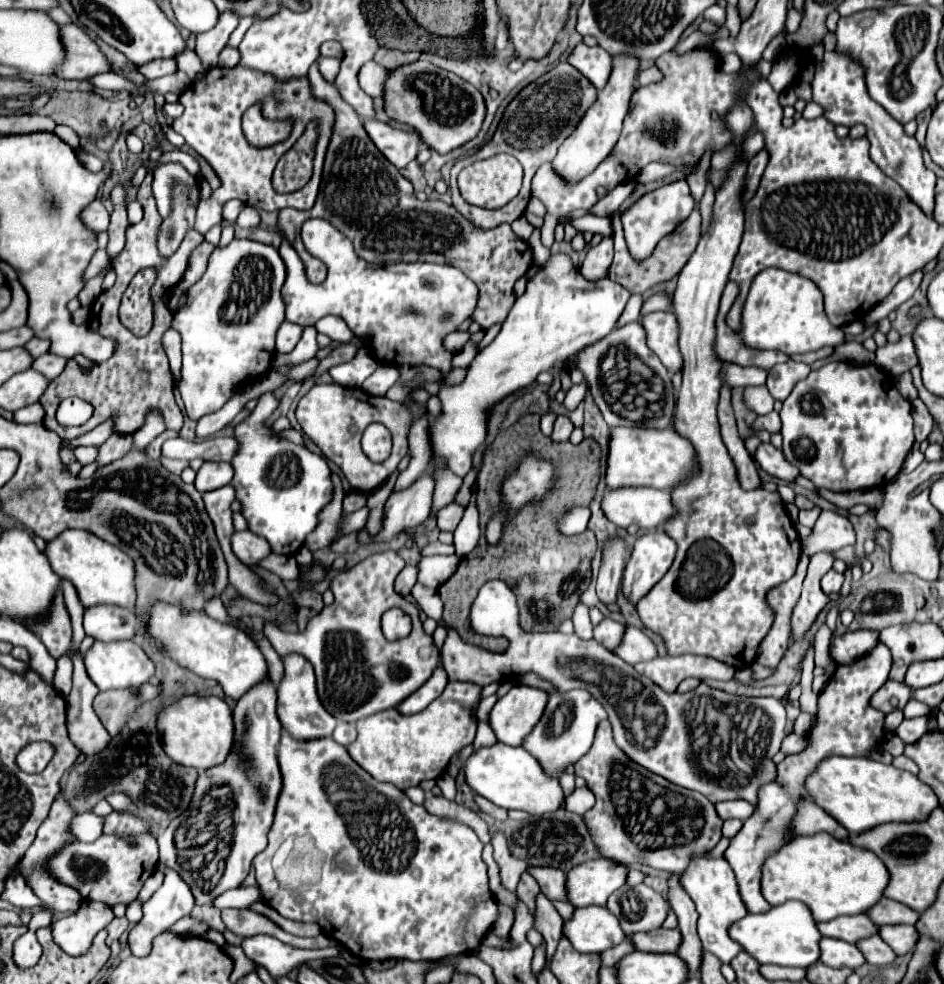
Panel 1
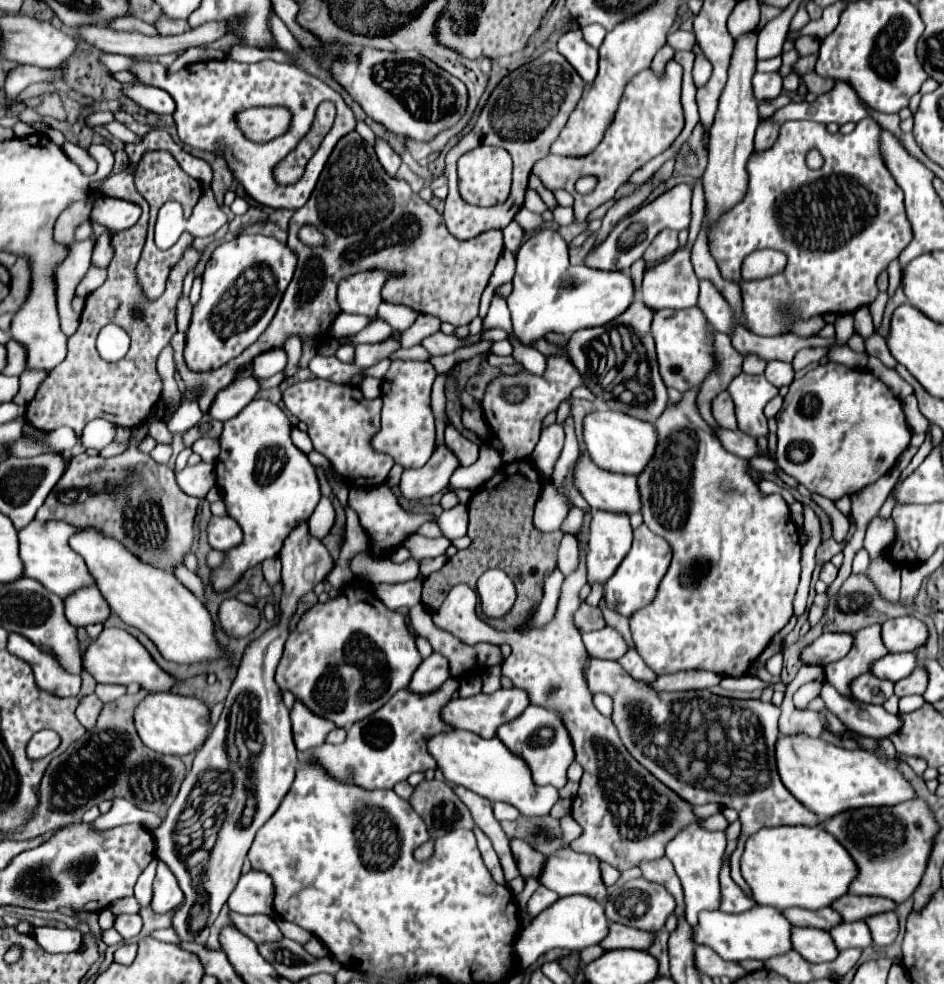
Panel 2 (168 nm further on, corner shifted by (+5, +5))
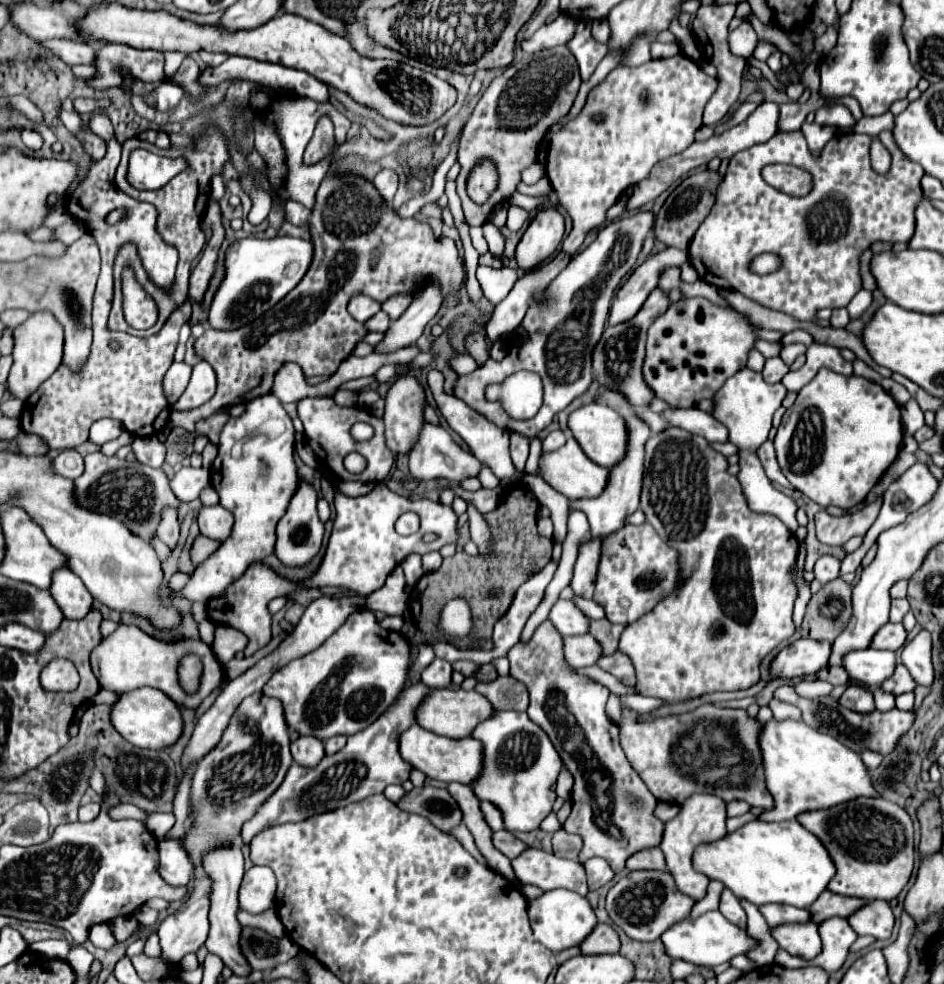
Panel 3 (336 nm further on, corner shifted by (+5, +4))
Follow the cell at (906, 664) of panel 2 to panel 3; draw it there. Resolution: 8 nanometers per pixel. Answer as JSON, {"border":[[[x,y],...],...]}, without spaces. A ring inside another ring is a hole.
{"border":[[[853,650],[843,656],[843,668],[853,680],[861,680],[871,686],[879,686],[885,678],[893,674],[895,652],[889,650]]]}

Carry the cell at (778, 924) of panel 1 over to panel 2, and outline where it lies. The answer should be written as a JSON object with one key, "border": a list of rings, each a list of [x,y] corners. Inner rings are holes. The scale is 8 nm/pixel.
{"border":[[[755,905],[745,913],[723,913],[723,911],[703,911],[699,915],[699,925],[695,927],[695,943],[709,945],[727,961],[743,961],[743,959],[761,959],[767,961],[777,957],[779,953],[787,953],[793,949],[791,945],[791,921],[783,915],[783,911]]]}

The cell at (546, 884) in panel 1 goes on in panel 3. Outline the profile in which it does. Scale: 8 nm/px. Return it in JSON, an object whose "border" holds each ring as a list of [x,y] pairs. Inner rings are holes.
{"border":[[[499,830],[499,832],[493,832],[493,844],[497,846],[497,850],[501,852],[501,854],[505,854],[507,858],[517,858],[527,846],[521,842],[521,840],[517,840],[511,832],[507,832],[507,830]]]}

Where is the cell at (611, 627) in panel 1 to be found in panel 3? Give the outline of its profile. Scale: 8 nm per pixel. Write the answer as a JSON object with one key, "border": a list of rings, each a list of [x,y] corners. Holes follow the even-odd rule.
{"border":[[[557,600],[549,612],[549,622],[561,636],[587,634],[589,628],[589,620],[571,600]]]}

